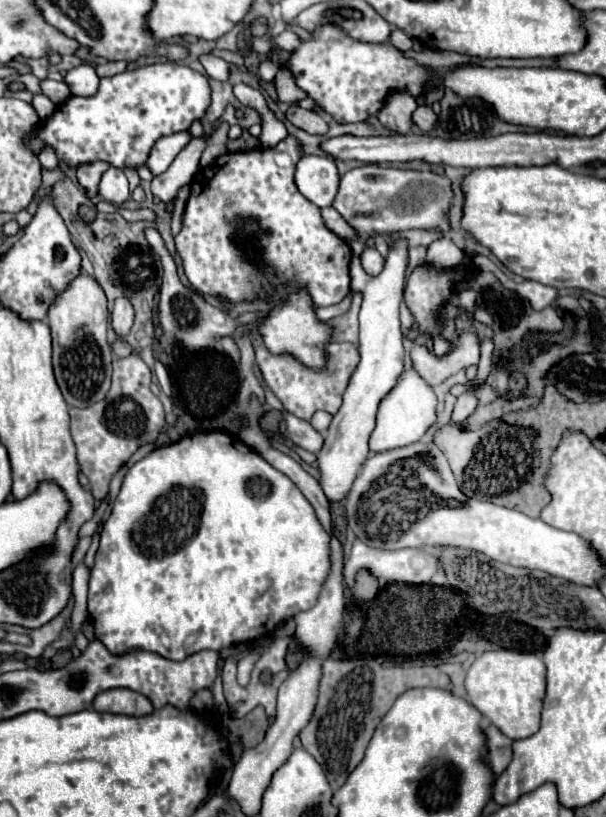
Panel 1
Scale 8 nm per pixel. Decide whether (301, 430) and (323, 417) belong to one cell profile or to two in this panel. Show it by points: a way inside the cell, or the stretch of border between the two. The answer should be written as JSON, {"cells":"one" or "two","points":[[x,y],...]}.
{"cells":"two","points":[[310,422],[310,424],[317,431],[319,431],[319,433],[322,433],[323,435]]}

